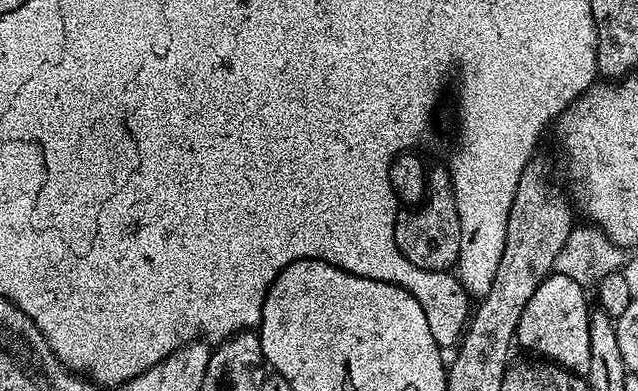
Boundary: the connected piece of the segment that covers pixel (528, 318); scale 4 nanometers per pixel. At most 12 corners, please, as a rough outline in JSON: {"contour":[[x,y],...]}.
{"contour":[[555,272],[515,340],[576,374],[589,370],[585,288]]}

